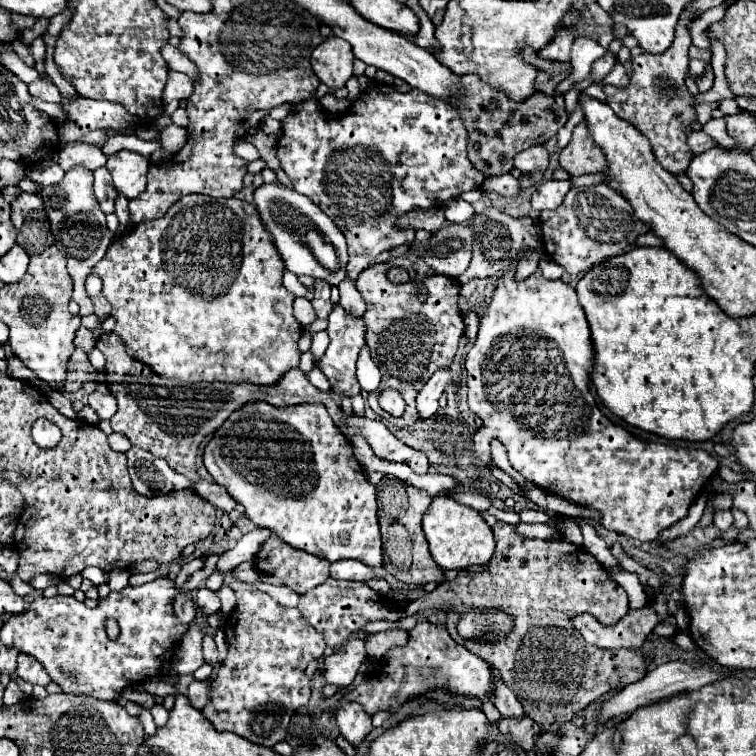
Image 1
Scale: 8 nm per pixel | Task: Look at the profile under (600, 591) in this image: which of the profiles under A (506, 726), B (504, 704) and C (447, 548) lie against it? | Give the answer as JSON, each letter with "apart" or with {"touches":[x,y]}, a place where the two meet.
{"A":{"touches":[530,717]},"B":{"touches":[510,688]},"C":{"touches":[495,544]}}

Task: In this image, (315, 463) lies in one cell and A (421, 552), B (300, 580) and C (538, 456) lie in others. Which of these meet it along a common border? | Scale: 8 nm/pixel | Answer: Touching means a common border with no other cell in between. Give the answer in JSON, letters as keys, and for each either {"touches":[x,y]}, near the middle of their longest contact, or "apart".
{"A":{"touches":[379,529]},"B":{"touches":[301,549]},"C":"apart"}

